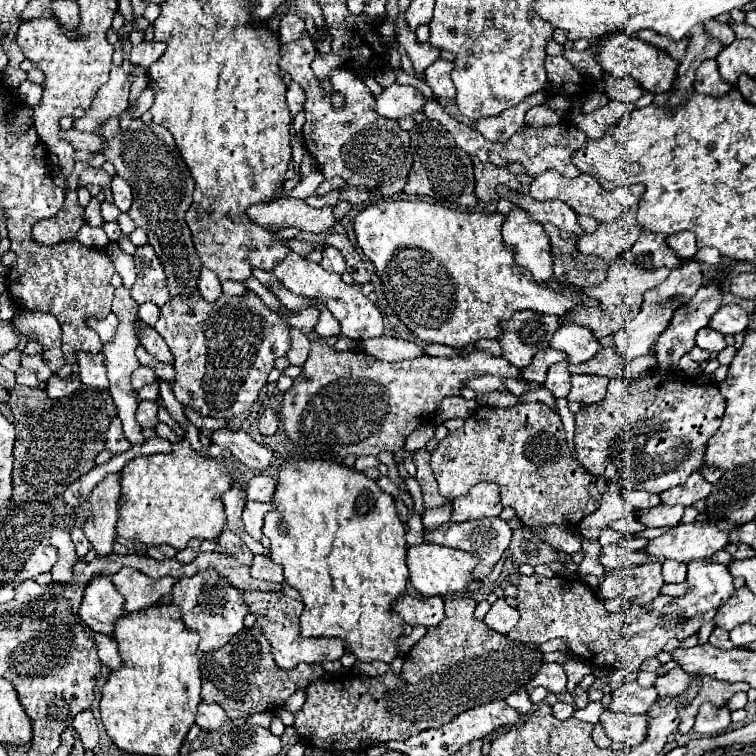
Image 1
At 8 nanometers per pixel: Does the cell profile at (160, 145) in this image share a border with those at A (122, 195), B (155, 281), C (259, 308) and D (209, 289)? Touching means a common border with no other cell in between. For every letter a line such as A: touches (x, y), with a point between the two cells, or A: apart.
A: touches (130, 188)
B: touches (162, 268)
C: touches (184, 294)
D: touches (199, 279)

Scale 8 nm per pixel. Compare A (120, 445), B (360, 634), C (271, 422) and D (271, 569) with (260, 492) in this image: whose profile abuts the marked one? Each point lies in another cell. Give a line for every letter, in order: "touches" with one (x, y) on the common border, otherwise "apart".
A: apart
B: touches (275, 489)
C: apart
D: apart

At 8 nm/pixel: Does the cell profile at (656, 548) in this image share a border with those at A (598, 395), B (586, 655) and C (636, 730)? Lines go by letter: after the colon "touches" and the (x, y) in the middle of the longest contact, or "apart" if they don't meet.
A: apart
B: touches (696, 559)
C: apart

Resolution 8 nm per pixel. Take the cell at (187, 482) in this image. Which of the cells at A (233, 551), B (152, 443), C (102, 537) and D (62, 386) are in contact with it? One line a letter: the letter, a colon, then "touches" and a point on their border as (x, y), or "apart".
A: touches (221, 533)
B: touches (156, 453)
C: touches (117, 521)
D: apart

